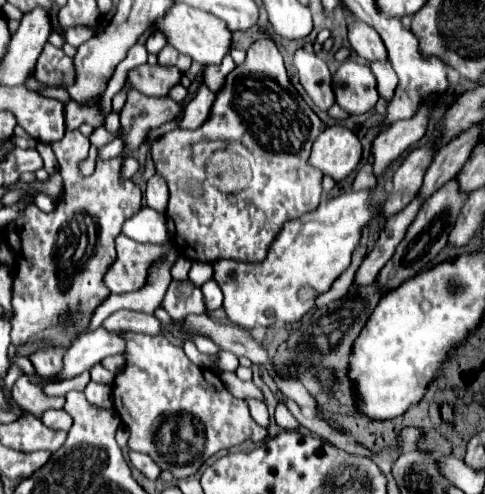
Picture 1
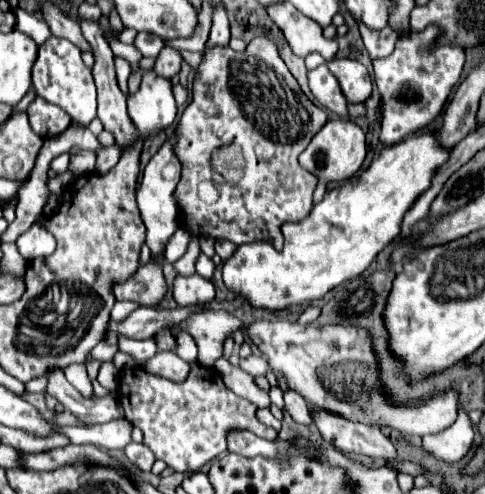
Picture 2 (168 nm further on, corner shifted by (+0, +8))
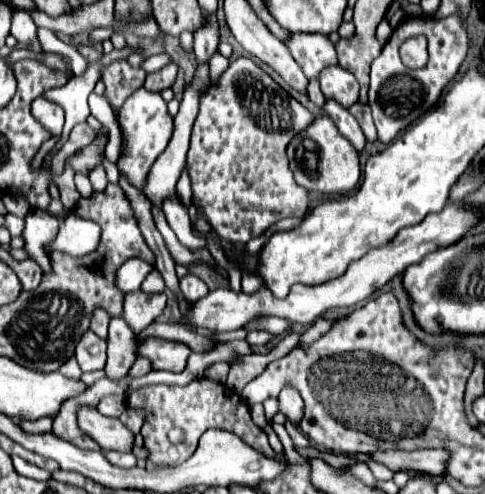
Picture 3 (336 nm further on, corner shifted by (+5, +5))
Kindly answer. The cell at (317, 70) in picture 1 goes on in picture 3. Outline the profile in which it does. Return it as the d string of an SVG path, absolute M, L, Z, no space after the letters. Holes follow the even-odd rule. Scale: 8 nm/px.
M327 99L323 111L335 121L339 133L345 139L349 139L349 143L361 153L363 147L365 147L365 143L367 143L367 139L365 139L365 135L363 135L363 131L359 127L359 123L355 121L355 117L347 109L343 109L339 103L335 103L333 99Z

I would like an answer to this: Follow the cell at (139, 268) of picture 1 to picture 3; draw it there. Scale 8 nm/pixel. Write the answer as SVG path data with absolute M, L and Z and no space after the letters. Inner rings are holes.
M133 291L125 297L123 319L139 335L145 331L165 309L165 293L147 295L143 291Z

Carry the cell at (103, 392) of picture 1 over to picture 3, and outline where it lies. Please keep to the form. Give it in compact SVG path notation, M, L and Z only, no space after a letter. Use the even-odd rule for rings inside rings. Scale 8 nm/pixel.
M87 329L75 347L75 357L79 361L81 371L103 369L105 367L105 349L107 349L107 341L97 337L91 329Z

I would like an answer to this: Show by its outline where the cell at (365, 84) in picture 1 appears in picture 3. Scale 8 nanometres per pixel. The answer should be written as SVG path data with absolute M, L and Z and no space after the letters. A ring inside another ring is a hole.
M339 65L323 69L319 75L319 85L327 99L335 99L345 109L349 109L359 99L357 79Z

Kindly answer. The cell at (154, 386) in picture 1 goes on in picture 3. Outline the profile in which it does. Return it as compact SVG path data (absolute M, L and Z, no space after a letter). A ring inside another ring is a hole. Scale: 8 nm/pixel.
M193 379L185 387L171 387L171 385L147 385L143 389L137 389L129 395L127 405L133 409L145 409L147 419L141 427L141 435L145 439L145 447L151 451L149 461L155 465L181 465L187 461L195 449L199 437L207 429L225 429L235 435L241 435L241 439L255 447L255 451L267 455L269 459L275 457L275 451L269 447L267 435L263 429L259 429L249 415L249 407L241 401L241 397L233 391L229 391L225 385L209 379Z

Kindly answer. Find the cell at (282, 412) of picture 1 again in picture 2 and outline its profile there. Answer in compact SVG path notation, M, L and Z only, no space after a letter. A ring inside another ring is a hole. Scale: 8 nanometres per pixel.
M284 394L284 402L286 402L286 412L292 416L294 422L298 424L312 424L312 418L310 418L310 412L308 412L308 406L306 406L306 400L300 396L300 394Z

